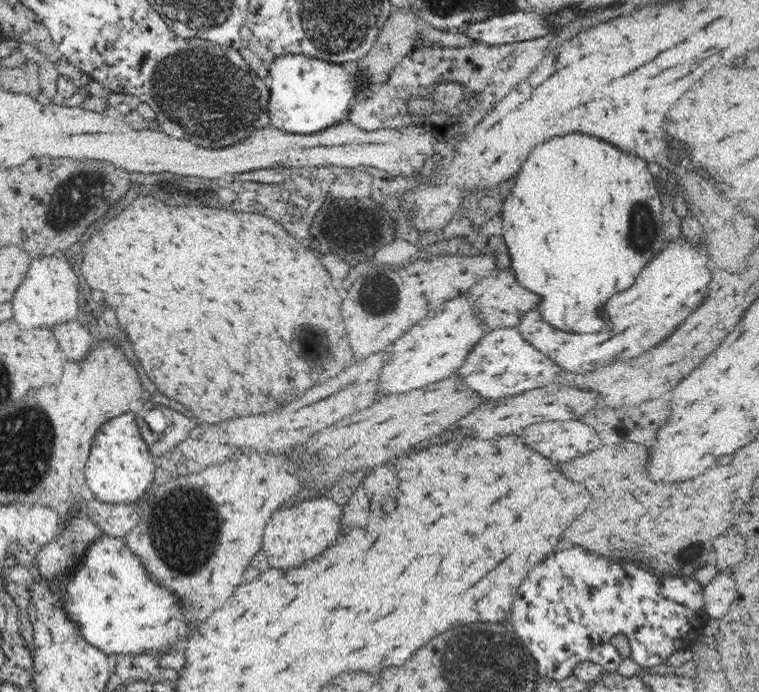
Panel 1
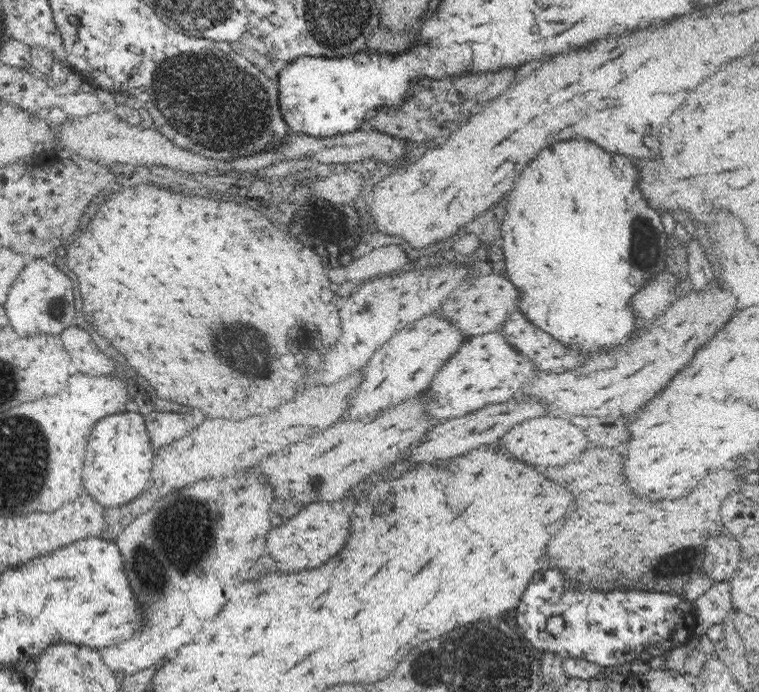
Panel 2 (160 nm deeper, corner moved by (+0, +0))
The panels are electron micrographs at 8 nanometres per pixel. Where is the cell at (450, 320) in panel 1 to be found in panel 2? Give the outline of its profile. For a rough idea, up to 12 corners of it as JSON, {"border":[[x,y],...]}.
{"border":[[438,314],[398,330],[366,364],[348,418],[432,384],[464,340]]}

